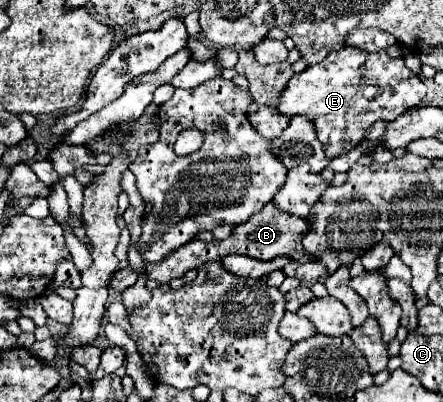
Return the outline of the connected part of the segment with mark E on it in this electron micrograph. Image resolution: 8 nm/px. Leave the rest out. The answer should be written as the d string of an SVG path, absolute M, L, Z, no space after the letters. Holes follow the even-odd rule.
M342 47L340 51L334 51L332 55L328 55L324 61L310 65L306 71L294 75L288 81L288 87L284 89L284 95L280 95L280 107L278 111L282 115L294 117L294 115L306 115L308 119L312 119L312 123L318 129L318 139L326 145L328 155L344 155L346 151L354 149L356 145L360 145L366 139L368 129L376 123L376 121L394 121L398 119L398 115L406 113L408 109L414 109L420 105L420 101L426 95L426 85L420 81L420 77L416 73L412 73L406 65L404 59L392 59L386 55L386 51L378 51L378 53L366 53L354 47ZM368 85L378 87L382 93L376 101L368 101L364 97L364 89Z

